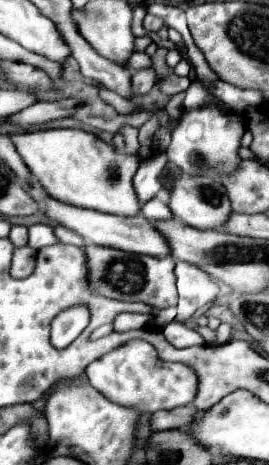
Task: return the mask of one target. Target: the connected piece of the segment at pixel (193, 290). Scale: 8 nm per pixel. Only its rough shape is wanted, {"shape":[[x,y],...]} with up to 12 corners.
{"shape":[[176,262],[180,294],[176,322],[184,324],[218,296],[220,286],[194,264]]}

